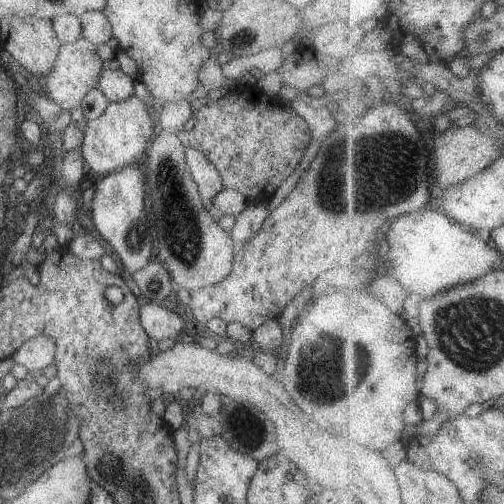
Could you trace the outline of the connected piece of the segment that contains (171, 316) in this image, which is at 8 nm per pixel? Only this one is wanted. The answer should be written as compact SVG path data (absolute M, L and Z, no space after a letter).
M149 302L139 307L139 320L145 334L153 340L176 339L181 330L189 327L184 318L171 312L160 303Z

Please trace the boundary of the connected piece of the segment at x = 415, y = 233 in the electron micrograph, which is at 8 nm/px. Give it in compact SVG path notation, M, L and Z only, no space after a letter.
M423 209L415 212L415 214L407 213L403 215L403 218L399 218L391 226L389 242L391 242L391 250L385 254L385 258L391 264L389 274L393 274L393 276L390 277L393 280L399 280L399 285L408 294L417 294L422 298L437 296L437 294L441 294L445 290L451 290L451 288L459 286L459 284L467 284L471 280L479 280L489 270L497 270L502 264L503 254L496 247L490 248L487 240L483 241L477 233L452 220L442 209Z

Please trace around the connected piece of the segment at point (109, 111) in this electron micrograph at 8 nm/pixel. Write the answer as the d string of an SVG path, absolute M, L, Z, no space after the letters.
M129 96L123 102L108 103L103 113L95 119L80 124L82 128L81 153L85 166L97 174L108 174L129 167L145 150L153 139L152 118L145 104L137 96Z

